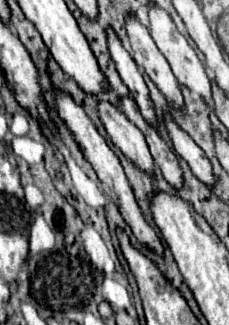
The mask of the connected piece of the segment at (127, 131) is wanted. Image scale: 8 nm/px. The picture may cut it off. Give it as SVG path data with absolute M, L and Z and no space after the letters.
M100 102L98 114L112 144L142 172L154 176L154 160L150 156L144 134L130 120L126 120L126 116L118 112L110 102Z

